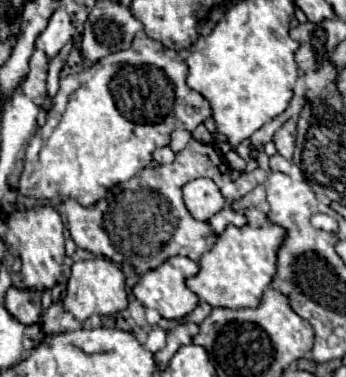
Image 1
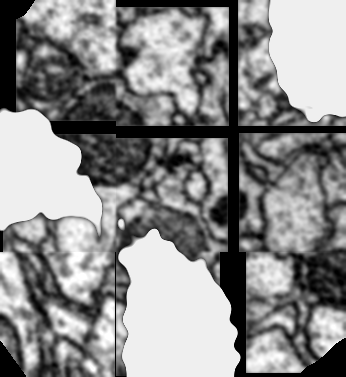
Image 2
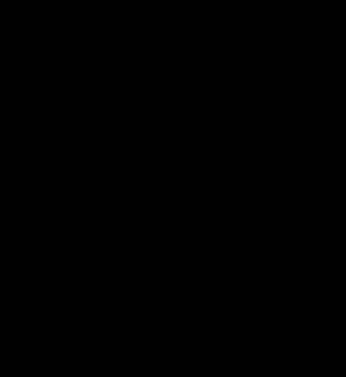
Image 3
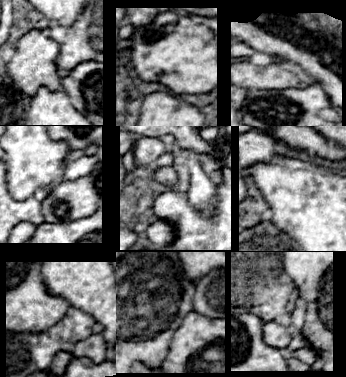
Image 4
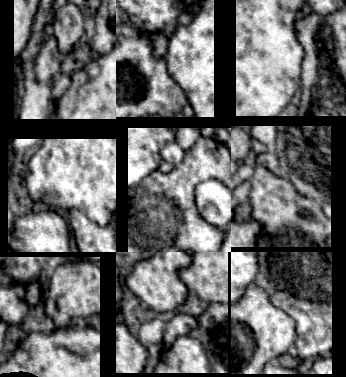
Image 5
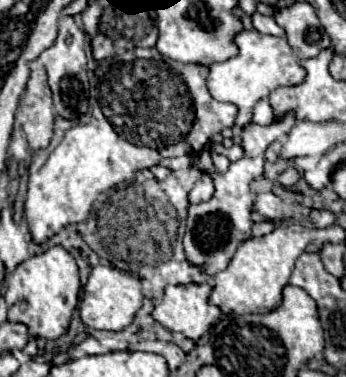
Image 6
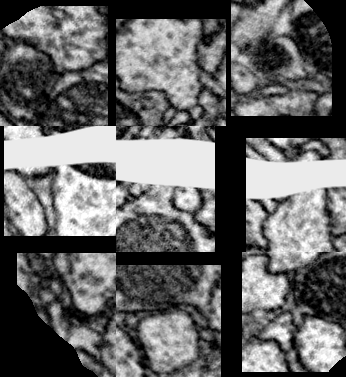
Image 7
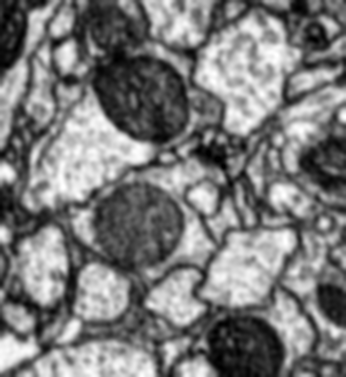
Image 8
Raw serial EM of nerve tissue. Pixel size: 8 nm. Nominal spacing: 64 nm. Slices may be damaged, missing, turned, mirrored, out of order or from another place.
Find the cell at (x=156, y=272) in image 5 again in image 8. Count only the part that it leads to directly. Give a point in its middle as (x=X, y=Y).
(x=175, y=299)

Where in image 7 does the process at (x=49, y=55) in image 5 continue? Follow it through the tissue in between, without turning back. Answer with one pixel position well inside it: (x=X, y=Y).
(x=23, y=209)

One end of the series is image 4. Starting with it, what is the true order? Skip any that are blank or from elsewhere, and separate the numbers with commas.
4, 6, 2, 7, 8, 1, 5

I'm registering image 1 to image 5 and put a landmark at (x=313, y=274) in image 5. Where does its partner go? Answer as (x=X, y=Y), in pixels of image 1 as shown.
(x=328, y=278)

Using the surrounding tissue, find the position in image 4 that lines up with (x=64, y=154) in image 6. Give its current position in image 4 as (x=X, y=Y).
(x=344, y=210)

